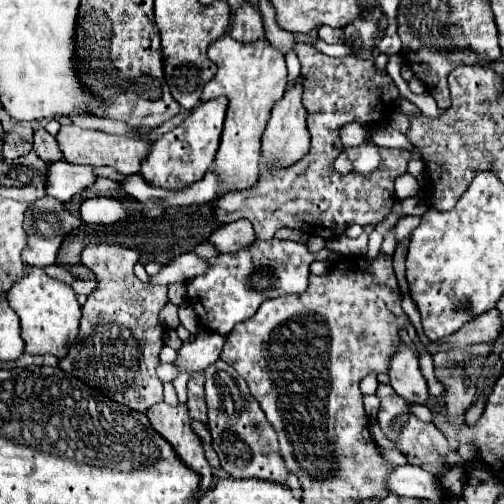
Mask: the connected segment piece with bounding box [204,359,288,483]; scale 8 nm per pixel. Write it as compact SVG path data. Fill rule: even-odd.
M218 359L204 369L204 389L208 405L208 429L212 433L212 447L220 457L222 467L236 479L266 479L286 483L288 469L278 451L278 439L274 429L264 417L258 401L250 395L246 381L236 373L232 365Z

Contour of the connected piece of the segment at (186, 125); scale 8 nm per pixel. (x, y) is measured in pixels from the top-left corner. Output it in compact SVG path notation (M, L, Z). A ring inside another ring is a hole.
M226 97L202 101L190 115L184 117L184 121L178 127L164 133L160 139L152 143L148 157L142 161L142 169L140 169L142 177L152 185L164 189L182 189L202 179L202 175L212 165L214 155L218 151L226 109L228 109Z

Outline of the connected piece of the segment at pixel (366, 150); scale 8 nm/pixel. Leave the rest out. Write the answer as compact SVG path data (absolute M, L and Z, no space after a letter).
M364 141L358 147L348 147L348 149L344 149L344 153L348 155L348 159L352 163L352 171L360 173L360 175L370 175L382 163L380 147L372 141Z

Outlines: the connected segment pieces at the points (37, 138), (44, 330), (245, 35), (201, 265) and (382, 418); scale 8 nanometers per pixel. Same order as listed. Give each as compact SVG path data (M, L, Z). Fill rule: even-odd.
M36 129L34 131L34 151L44 161L62 159L62 151L60 151L60 145L58 145L56 137L52 137L46 129Z
M24 267L22 277L14 281L12 289L8 291L8 301L20 317L22 339L26 343L24 351L30 355L50 353L62 359L68 351L68 345L76 339L80 325L80 305L74 289L68 283L46 275L42 267Z
M244 1L232 15L230 37L238 39L238 41L254 41L262 35L264 35L264 29L262 29L260 11L252 3Z
M184 253L182 257L174 259L172 263L164 265L160 269L158 275L154 275L152 283L156 285L172 285L178 281L188 281L192 277L198 277L202 273L206 273L208 269L208 261L204 257L198 257L196 253Z
M380 383L378 385L378 391L376 391L378 399L380 399L380 413L378 413L378 425L382 427L382 431L386 433L386 437L396 443L396 447L406 455L408 463L410 465L418 465L418 467L424 467L428 469L430 473L436 473L440 471L448 481L444 485L444 499L450 499L450 497L458 497L462 487L464 487L464 479L466 479L466 473L464 473L464 461L460 461L458 453L452 451L446 443L446 437L432 425L428 423L422 423L414 413L412 413L412 403L406 401L404 397L398 397L394 393L394 389L390 385L384 385Z

